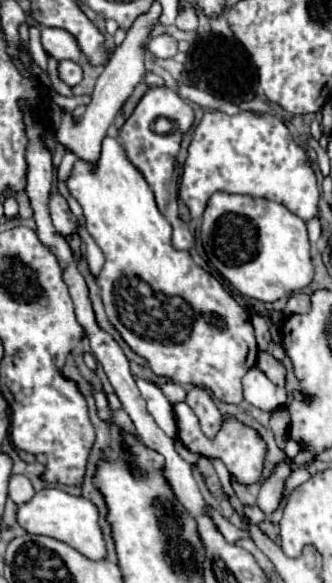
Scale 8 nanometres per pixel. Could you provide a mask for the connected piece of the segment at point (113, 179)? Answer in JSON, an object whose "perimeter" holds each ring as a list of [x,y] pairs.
{"perimeter":[[[105,138],[103,140],[103,150],[101,150],[101,158],[95,166],[95,170],[83,162],[83,160],[77,160],[75,166],[73,166],[73,172],[71,172],[71,178],[67,180],[67,188],[71,192],[71,196],[81,204],[83,208],[83,216],[85,216],[85,228],[87,232],[93,236],[93,240],[97,242],[97,246],[103,250],[105,254],[105,266],[99,274],[99,286],[101,286],[101,298],[103,298],[103,304],[105,304],[105,312],[109,316],[109,322],[121,332],[123,340],[139,354],[143,356],[151,370],[157,374],[157,376],[165,376],[177,384],[195,384],[195,386],[203,386],[207,388],[217,400],[221,402],[227,402],[227,404],[239,404],[243,400],[243,394],[241,394],[241,378],[245,376],[245,372],[249,368],[255,366],[257,362],[257,342],[255,342],[255,332],[253,332],[253,326],[251,326],[251,316],[249,312],[241,307],[233,298],[229,292],[225,292],[225,288],[221,286],[221,282],[218,278],[205,272],[201,266],[197,266],[189,252],[187,250],[177,250],[171,246],[171,224],[165,220],[165,216],[161,216],[157,204],[155,204],[155,196],[149,188],[149,184],[145,182],[143,174],[129,162],[129,158],[125,156],[125,150],[121,146],[119,140],[113,140],[113,138]]]}

